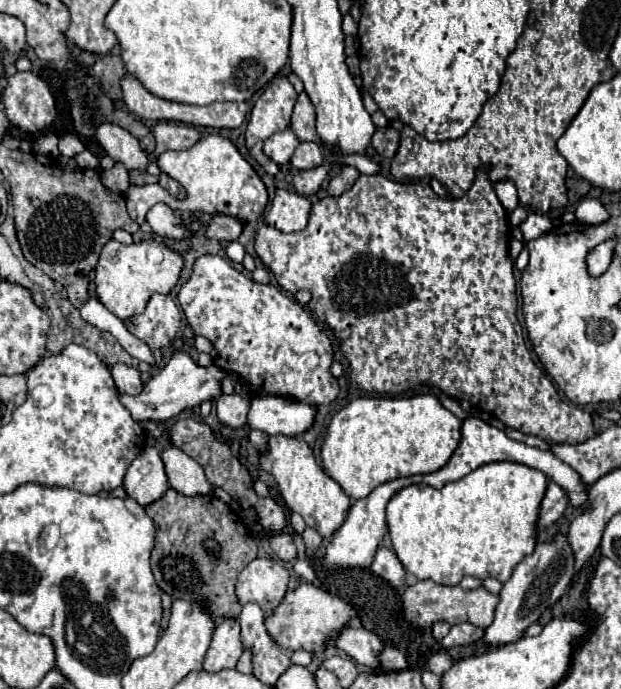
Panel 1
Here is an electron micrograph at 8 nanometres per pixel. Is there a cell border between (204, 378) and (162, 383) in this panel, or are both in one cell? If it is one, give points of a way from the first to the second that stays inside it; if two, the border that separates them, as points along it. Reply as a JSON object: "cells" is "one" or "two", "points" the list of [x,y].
{"cells":"one","points":[[183,385]]}

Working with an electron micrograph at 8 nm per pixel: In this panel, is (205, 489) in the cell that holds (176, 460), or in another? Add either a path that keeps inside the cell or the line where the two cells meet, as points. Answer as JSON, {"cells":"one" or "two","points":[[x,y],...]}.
{"cells":"one","points":[[187,477]]}

